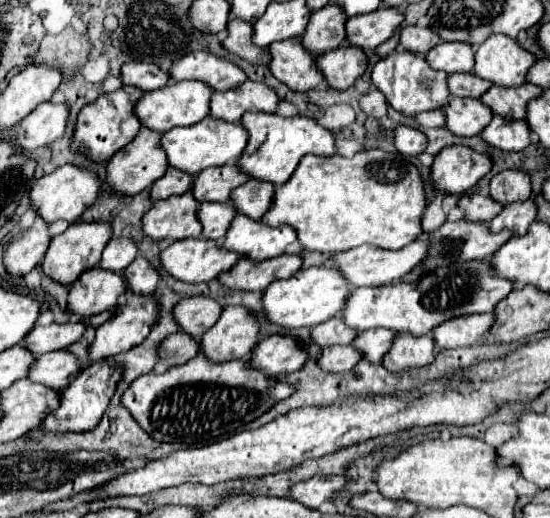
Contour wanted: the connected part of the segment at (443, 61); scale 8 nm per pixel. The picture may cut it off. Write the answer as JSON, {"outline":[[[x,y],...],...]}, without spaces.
{"outline":[[[442,42],[426,54],[430,68],[442,70],[446,74],[472,72],[474,68],[474,48],[462,42]]]}

